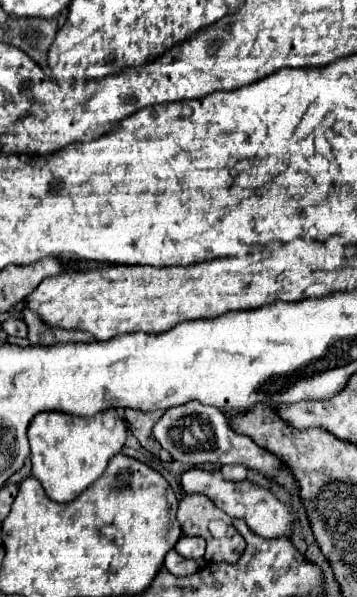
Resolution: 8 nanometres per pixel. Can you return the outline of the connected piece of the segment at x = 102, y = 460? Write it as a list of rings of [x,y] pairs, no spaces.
[[[104,410],[90,418],[68,416],[62,412],[40,412],[28,426],[32,476],[36,476],[46,494],[56,502],[72,502],[96,478],[104,474],[112,456],[116,456],[126,442],[126,422],[116,410]]]

